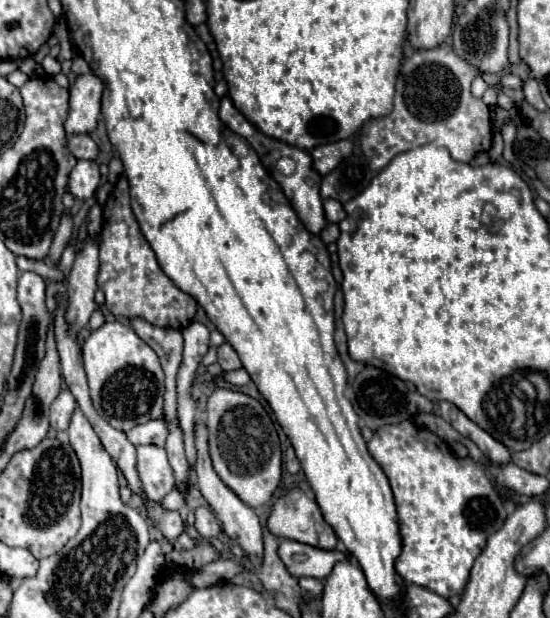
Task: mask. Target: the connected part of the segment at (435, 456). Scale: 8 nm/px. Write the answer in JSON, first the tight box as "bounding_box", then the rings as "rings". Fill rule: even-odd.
{"bounding_box":[367,421,507,599],"rings":[[[403,421],[399,425],[383,425],[373,433],[373,439],[367,443],[367,447],[373,459],[385,471],[395,495],[403,539],[403,551],[395,565],[397,573],[405,579],[407,585],[421,585],[447,599],[463,593],[471,565],[483,551],[487,537],[499,531],[507,519],[499,489],[479,463],[475,463],[471,457],[457,457],[445,441],[427,429],[415,427],[411,421]]]}

